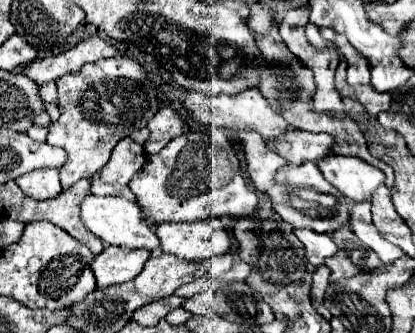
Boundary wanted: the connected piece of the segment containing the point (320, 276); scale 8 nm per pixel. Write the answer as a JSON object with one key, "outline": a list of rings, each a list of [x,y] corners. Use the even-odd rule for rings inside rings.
{"outline":[[[320,265],[314,273],[314,281],[312,281],[312,305],[318,313],[322,315],[328,315],[330,317],[330,311],[324,307],[324,291],[328,287],[328,277],[330,277],[330,269],[326,265]]]}

